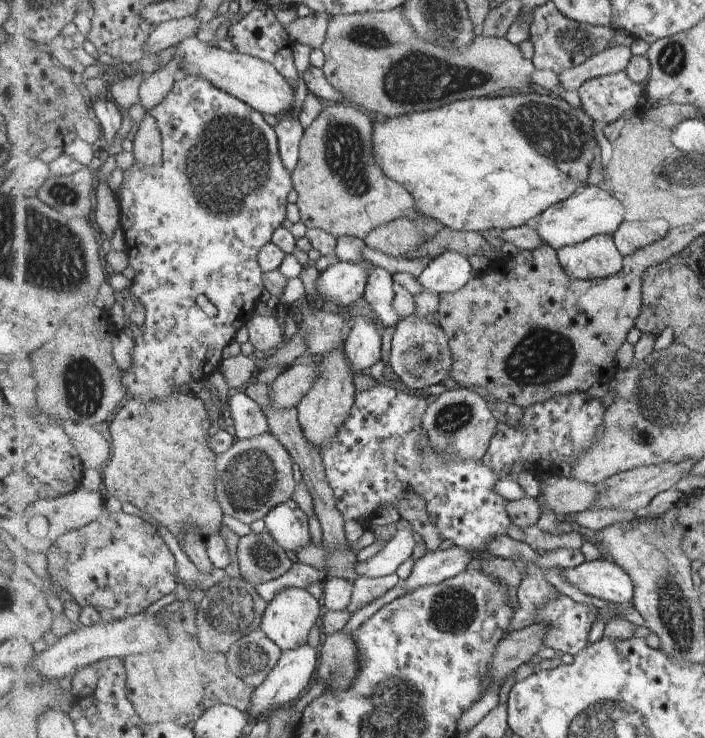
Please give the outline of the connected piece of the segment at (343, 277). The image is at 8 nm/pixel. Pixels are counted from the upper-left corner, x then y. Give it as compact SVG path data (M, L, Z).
M339 261L330 264L317 280L319 297L338 307L346 307L366 295L370 272L367 266L354 262Z

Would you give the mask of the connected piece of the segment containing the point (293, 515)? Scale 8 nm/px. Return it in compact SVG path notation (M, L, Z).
M294 497L277 504L263 519L265 529L287 552L299 553L311 544L310 516Z

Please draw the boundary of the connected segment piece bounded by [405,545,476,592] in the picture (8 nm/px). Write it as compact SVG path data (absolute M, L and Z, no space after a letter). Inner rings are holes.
M457 545L445 550L428 551L415 562L411 574L406 578L406 592L429 584L439 584L463 573L474 557L476 554Z

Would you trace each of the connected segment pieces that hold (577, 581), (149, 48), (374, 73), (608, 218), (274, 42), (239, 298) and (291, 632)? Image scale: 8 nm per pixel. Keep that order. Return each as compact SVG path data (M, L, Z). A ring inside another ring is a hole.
M610 558L585 561L577 568L561 569L561 575L571 586L579 588L586 595L624 606L633 603L634 580L620 563Z
M196 15L164 22L156 26L144 48L150 56L155 56L171 46L178 46L183 40L197 36L199 28L201 28L201 20Z
M403 7L392 11L364 12L352 15L335 15L322 46L326 54L323 70L326 80L340 92L343 101L373 111L379 118L395 118L411 112L439 109L454 102L501 94L503 90L524 90L531 84L536 66L532 59L521 53L518 44L505 37L478 35L471 48L454 49L437 42L421 40L405 18Z
M595 183L589 184L583 190L575 193L570 199L550 206L539 216L540 221L536 226L539 230L539 234L541 234L541 238L553 248L559 249L585 242L595 235L613 235L614 232L619 230L619 227L623 224L623 220L625 220L623 214L624 209L623 204L621 204L621 199L617 195L611 195L609 192L605 192L605 187Z
M260 1L243 20L231 25L228 28L227 38L240 53L270 62L289 81L299 80L299 72L295 66L295 56L293 56L293 42L287 30L281 26L274 10L264 2Z
M188 76L177 80L167 98L159 106L152 108L150 112L157 119L159 130L162 132L164 161L160 166L155 167L131 166L123 172L123 180L119 188L120 227L125 238L125 250L129 253L129 267L135 274L129 290L132 298L139 301L147 313L147 320L140 327L141 334L134 338L133 366L129 370L123 370L122 379L127 393L132 395L131 398L142 400L145 404L163 400L171 396L173 392L179 392L183 384L192 382L199 386L220 368L223 350L227 348L227 344L231 344L239 328L246 326L254 317L259 298L266 289L264 270L261 268L258 256L261 249L272 242L275 231L285 222L289 206L287 196L294 188L292 173L283 164L275 127L269 126L263 114L250 104L243 102L240 98L235 98L225 90L219 90L219 87L211 84L210 80L205 80L203 76Z
M289 588L283 590L279 596L268 602L264 614L261 616L261 628L275 641L282 650L297 650L309 640L309 632L315 625L320 625L324 613L322 599L315 598L306 589Z

